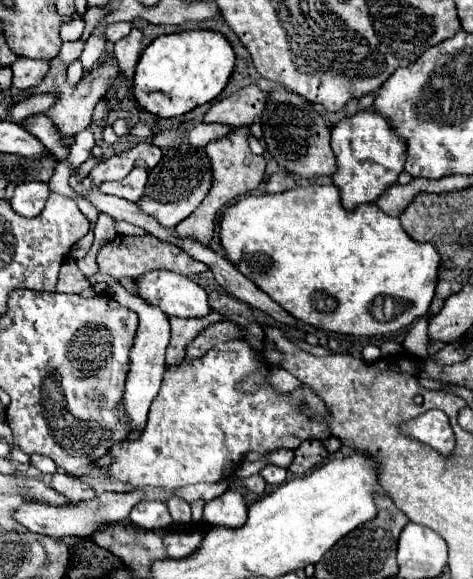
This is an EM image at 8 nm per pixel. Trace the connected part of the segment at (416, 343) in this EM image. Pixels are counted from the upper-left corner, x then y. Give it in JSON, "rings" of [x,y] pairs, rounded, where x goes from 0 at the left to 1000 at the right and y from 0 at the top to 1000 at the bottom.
{"rings":[[[890,549],[856,584],[856,604],[865,608],[899,608],[903,598],[903,549]]]}

